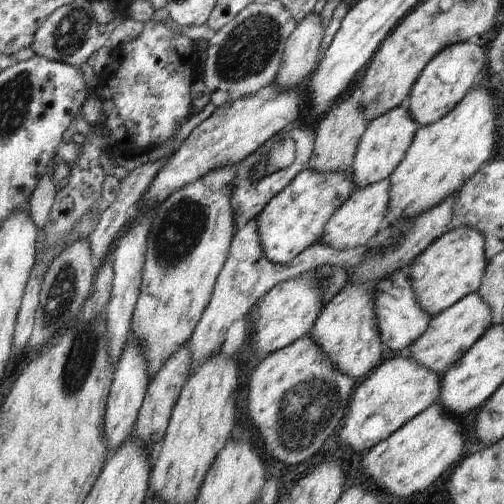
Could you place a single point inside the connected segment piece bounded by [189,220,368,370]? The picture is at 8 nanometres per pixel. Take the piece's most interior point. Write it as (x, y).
(247, 275)

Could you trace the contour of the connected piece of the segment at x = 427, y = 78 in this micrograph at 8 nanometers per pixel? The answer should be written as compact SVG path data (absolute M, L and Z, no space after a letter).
M476 40L460 42L445 47L439 54L436 54L414 84L410 98L409 112L418 124L429 126L444 118L456 104L462 101L468 90L483 66L487 63L486 47L481 46Z

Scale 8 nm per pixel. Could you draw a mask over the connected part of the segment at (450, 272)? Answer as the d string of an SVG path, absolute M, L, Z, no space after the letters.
M469 227L449 230L432 242L414 262L405 266L405 273L412 284L416 302L426 314L434 317L447 310L466 296L477 293L484 279L486 240L478 230Z

